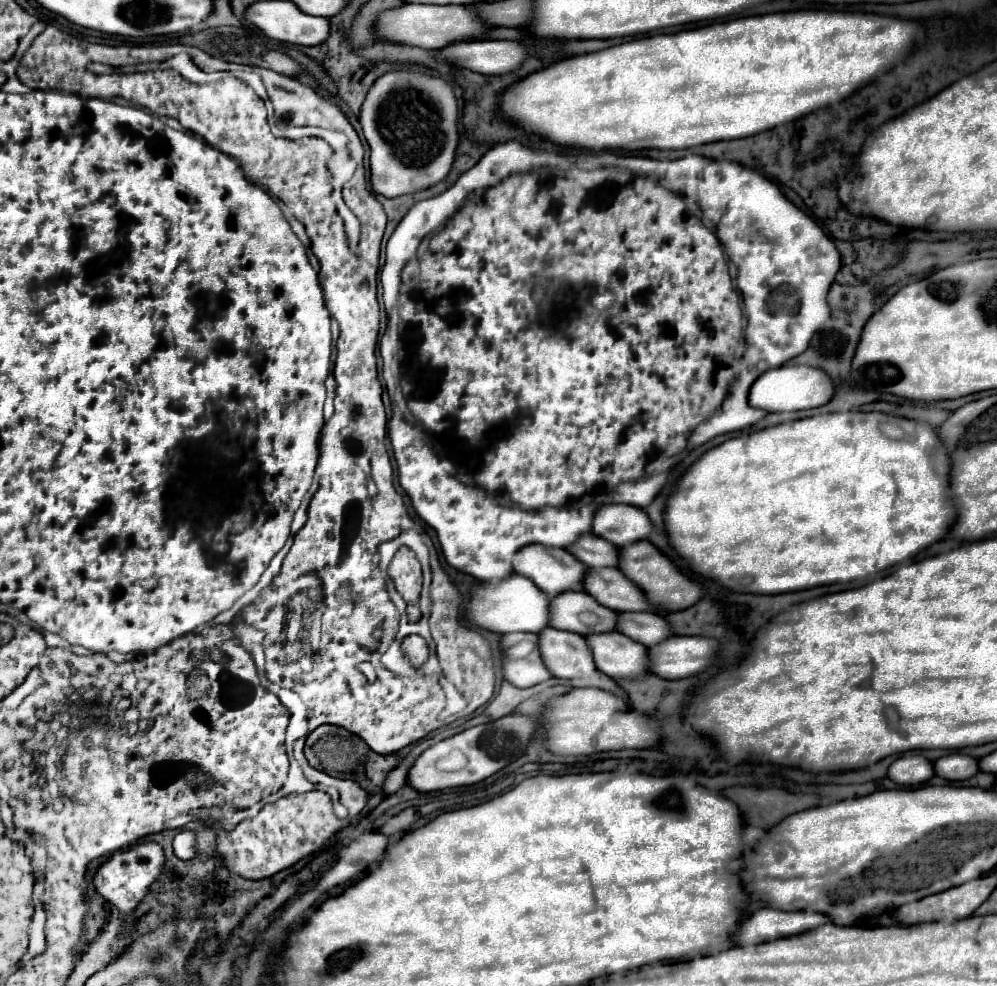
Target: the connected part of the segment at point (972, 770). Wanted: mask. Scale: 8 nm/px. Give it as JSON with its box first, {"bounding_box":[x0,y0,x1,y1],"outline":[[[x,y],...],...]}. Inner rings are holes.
{"bounding_box":[934,754,980,782],"outline":[[[948,754],[942,756],[934,762],[934,770],[938,776],[950,780],[950,782],[960,782],[976,776],[980,772],[978,760],[968,756],[968,754]]]}

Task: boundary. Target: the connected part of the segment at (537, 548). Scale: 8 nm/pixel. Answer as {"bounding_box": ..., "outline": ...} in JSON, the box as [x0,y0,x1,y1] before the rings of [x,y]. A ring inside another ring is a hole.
{"bounding_box":[514,544,586,598],"outline":[[[532,544],[516,554],[514,570],[530,578],[550,598],[570,590],[584,590],[586,566],[568,550]]]}

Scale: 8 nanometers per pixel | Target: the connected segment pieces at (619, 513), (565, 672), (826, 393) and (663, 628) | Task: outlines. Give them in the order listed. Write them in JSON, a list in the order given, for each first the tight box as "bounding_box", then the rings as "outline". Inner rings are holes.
[{"bounding_box":[594,504,654,548],"outline":[[[628,504],[602,506],[594,516],[594,534],[624,548],[638,540],[648,540],[654,526],[646,512]],[[616,532],[616,534],[612,534]]]},{"bounding_box":[540,628,596,678],"outline":[[[544,628],[540,634],[540,654],[552,676],[556,678],[586,678],[596,672],[594,660],[592,660],[592,650],[588,650],[588,642],[584,636],[574,634],[574,632],[564,632],[556,628]]]},{"bounding_box":[750,364,834,412],"outline":[[[786,364],[774,370],[764,372],[750,388],[750,404],[766,412],[796,412],[824,406],[834,396],[834,384],[820,372],[820,368],[804,368],[796,364]]]},{"bounding_box":[618,612,674,648],"outline":[[[622,612],[618,614],[618,632],[624,632],[626,636],[632,636],[632,640],[644,644],[647,648],[652,648],[670,636],[674,636],[672,626],[668,620],[660,614],[650,614],[650,612]]]}]

